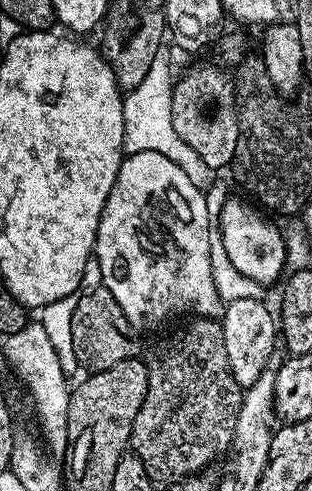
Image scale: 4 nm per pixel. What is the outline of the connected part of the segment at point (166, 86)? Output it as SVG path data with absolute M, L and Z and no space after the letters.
M167 50L161 51L154 57L154 62L150 65L150 70L146 72L146 78L142 80L142 85L138 85L132 91L123 96L122 105L122 145L125 156L134 153L162 153L162 157L170 157L186 177L190 177L190 182L201 189L207 189L214 182L214 168L206 165L182 137L178 137L178 132L174 129L174 117L172 116L172 89L174 86L174 74L172 75L172 63L168 60Z

